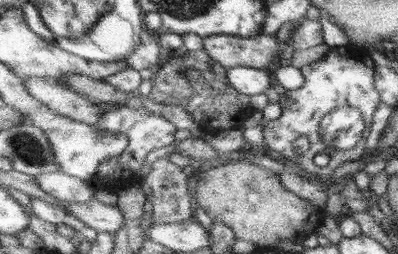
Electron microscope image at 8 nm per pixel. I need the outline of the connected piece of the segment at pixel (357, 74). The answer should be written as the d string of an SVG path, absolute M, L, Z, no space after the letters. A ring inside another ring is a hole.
M331 47L330 50L319 59L302 66L301 71L305 75L305 84L299 90L287 90L280 98L279 104L282 109L278 119L270 120L263 125L263 141L270 150L277 151L285 159L289 159L301 166L303 170L313 171L319 175L331 178L331 173L337 166L341 166L345 160L360 162L368 152L368 146L355 146L351 150L338 150L329 148L320 137L321 121L337 107L351 105L363 113L365 121L372 124L373 114L377 112L379 104L382 104L381 93L375 86L375 62L365 47ZM299 136L306 136L310 148L302 153L295 152L293 142ZM317 154L327 154L330 161L326 167L319 167L313 162Z

